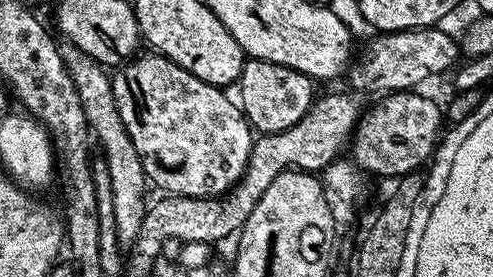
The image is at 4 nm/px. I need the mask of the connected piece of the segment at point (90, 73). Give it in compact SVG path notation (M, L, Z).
M66 41L59 43L59 52L63 58L65 69L77 89L77 97L81 97L81 105L85 109L88 128L93 132L97 143L99 139L100 145L103 146L101 155L108 163L109 178L113 189L113 209L120 240L124 244L131 245L138 237L142 219L149 206L149 199L146 199L149 180L143 168L143 158L137 153L137 149L121 121L121 113L118 112L117 101L111 88L112 76L103 72L106 71L104 64L89 57L77 45Z

